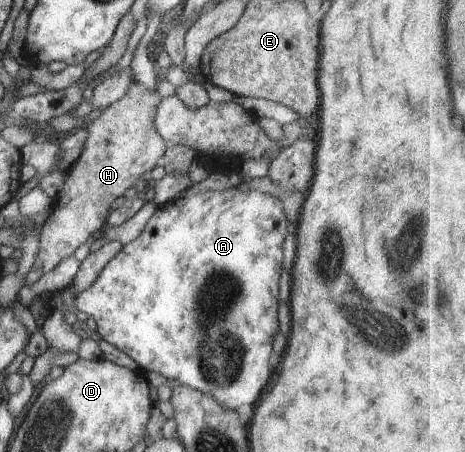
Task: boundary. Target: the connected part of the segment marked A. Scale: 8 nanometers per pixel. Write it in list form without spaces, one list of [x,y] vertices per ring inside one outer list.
[[[242,185],[242,191],[228,188],[222,191],[201,191],[196,195],[186,196],[184,199],[170,201],[158,207],[147,221],[142,233],[132,243],[126,244],[111,259],[107,266],[100,272],[98,279],[76,298],[75,307],[64,314],[65,320],[71,324],[77,312],[84,312],[94,318],[97,323],[97,331],[102,339],[122,353],[126,353],[136,361],[137,365],[145,371],[156,371],[168,379],[180,381],[182,386],[193,387],[201,392],[214,396],[214,399],[224,407],[237,410],[244,404],[252,404],[256,407],[258,399],[264,394],[264,389],[270,375],[274,373],[270,367],[270,356],[273,350],[273,341],[279,331],[278,327],[278,281],[282,275],[282,243],[288,234],[289,219],[283,210],[283,203],[260,190],[246,189]]]

